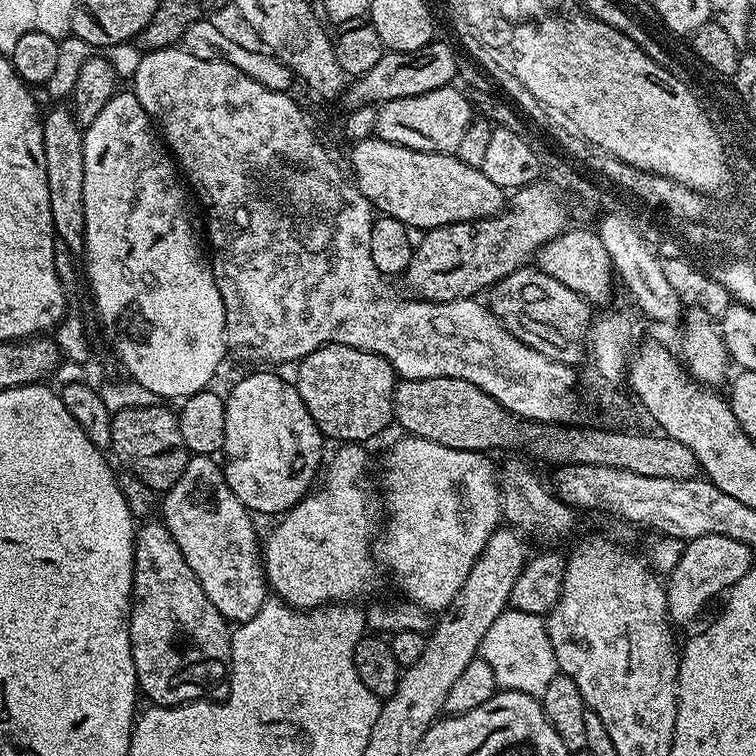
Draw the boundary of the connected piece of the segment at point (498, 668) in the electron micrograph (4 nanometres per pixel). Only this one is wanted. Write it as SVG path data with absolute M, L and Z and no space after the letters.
M513 607L494 618L490 630L486 630L486 638L482 638L478 656L489 664L490 670L494 670L497 685L506 692L542 698L546 694L546 686L550 686L558 675L545 617L526 614Z

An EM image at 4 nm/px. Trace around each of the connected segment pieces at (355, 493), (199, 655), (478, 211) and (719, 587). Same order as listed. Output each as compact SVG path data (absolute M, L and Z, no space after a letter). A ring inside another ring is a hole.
M348 442L337 448L340 449L323 469L324 485L309 491L304 499L283 513L275 521L277 524L273 526L268 541L265 539L262 544L262 563L269 589L290 608L307 610L328 606L333 602L355 601L352 599L362 595L376 576L374 541L382 524L382 504L377 493L375 496L368 489L368 456L356 442Z
M152 518L141 523L136 530L134 546L134 570L132 571L132 621L130 642L136 671L136 686L149 696L156 706L172 708L175 704L191 704L201 699L207 688L223 685L228 679L232 662L232 634L229 621L206 598L194 570L186 566L178 542L159 519Z
M369 138L355 141L351 145L352 147L352 172L350 168L350 176L354 181L358 191L364 197L369 200L373 206L373 209L377 213L385 212L388 216L393 216L393 221L396 224L407 225L409 229L420 228L419 230L427 230L431 228L441 228L447 224L457 224L458 222L466 222L467 220L481 220L487 216L497 216L499 212L504 211L506 207L506 192L505 189L499 188L494 182L490 182L490 178L486 178L486 174L480 168L470 166L466 162L462 162L459 155L449 154L446 152L419 152L413 148L407 148L401 144L395 144L394 142L386 142L379 138Z
M702 534L702 538L694 538L684 544L682 554L678 558L678 566L674 566L666 576L668 594L668 618L673 625L688 624L700 616L700 611L715 598L716 595L727 593L754 566L754 549L749 544L738 542L734 538L726 538L722 534Z

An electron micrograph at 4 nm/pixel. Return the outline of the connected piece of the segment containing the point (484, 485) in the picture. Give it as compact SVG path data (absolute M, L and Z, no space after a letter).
M401 435L401 440L389 450L384 456L384 496L382 492L382 504L385 509L389 508L388 516L382 524L382 531L378 536L378 556L386 567L392 571L396 584L405 592L407 599L422 607L431 614L443 613L445 608L454 602L454 594L462 590L462 582L466 582L466 574L482 554L486 542L496 533L496 529L502 524L502 511L500 508L500 486L498 483L498 468L494 463L488 461L489 457L482 452L471 452L470 450L454 450L450 446L442 446L438 442L430 442L421 436Z

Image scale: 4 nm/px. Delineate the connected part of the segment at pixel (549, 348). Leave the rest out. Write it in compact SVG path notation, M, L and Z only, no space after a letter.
M525 266L493 284L490 294L492 297L486 300L488 307L498 322L514 334L514 338L546 354L546 358L569 366L579 365L583 356L585 359L588 330L592 327L594 312L588 301L570 290L570 286L564 286L558 278L550 278L550 274L535 266Z

